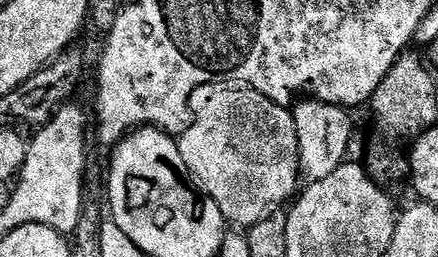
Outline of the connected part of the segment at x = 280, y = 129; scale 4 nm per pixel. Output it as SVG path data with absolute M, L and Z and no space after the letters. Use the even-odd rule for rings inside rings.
M210 82L198 86L191 97L191 123L184 134L178 135L177 141L195 185L221 208L228 223L243 226L239 228L249 228L266 214L278 211L282 207L279 205L290 203L300 189L299 141L294 113L246 84Z

